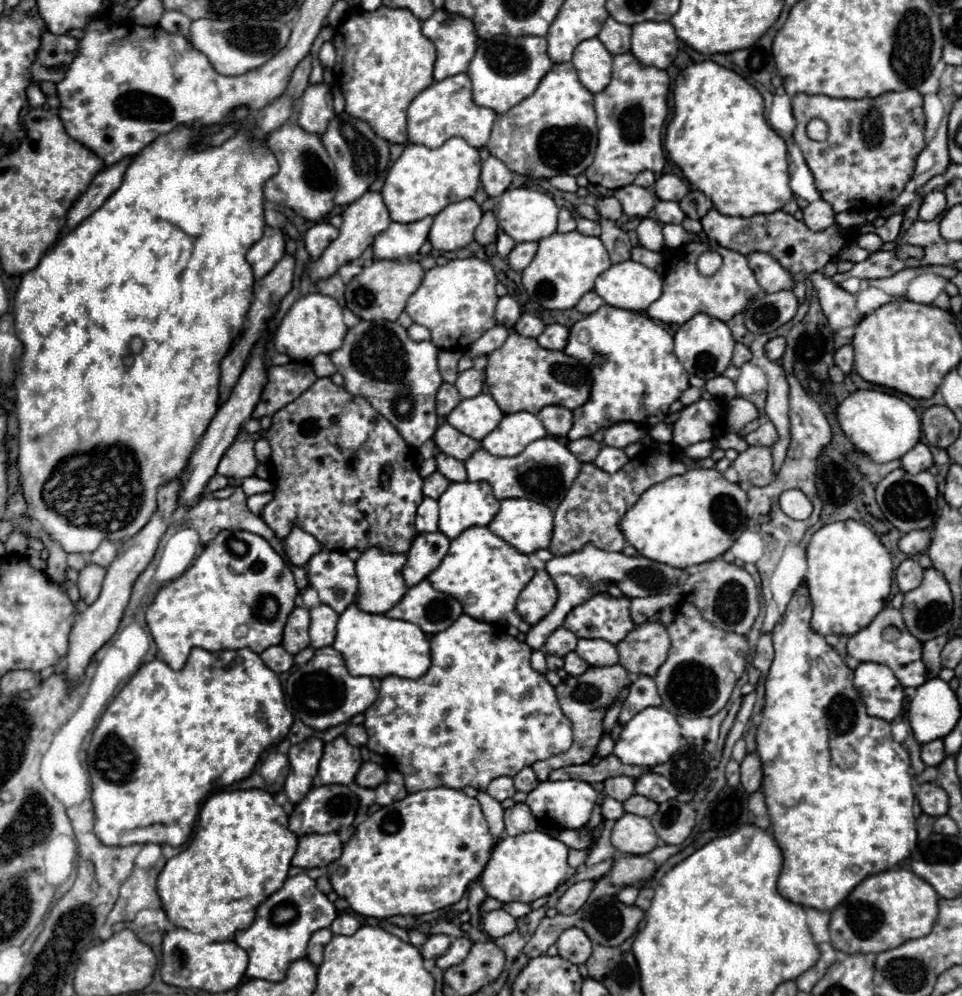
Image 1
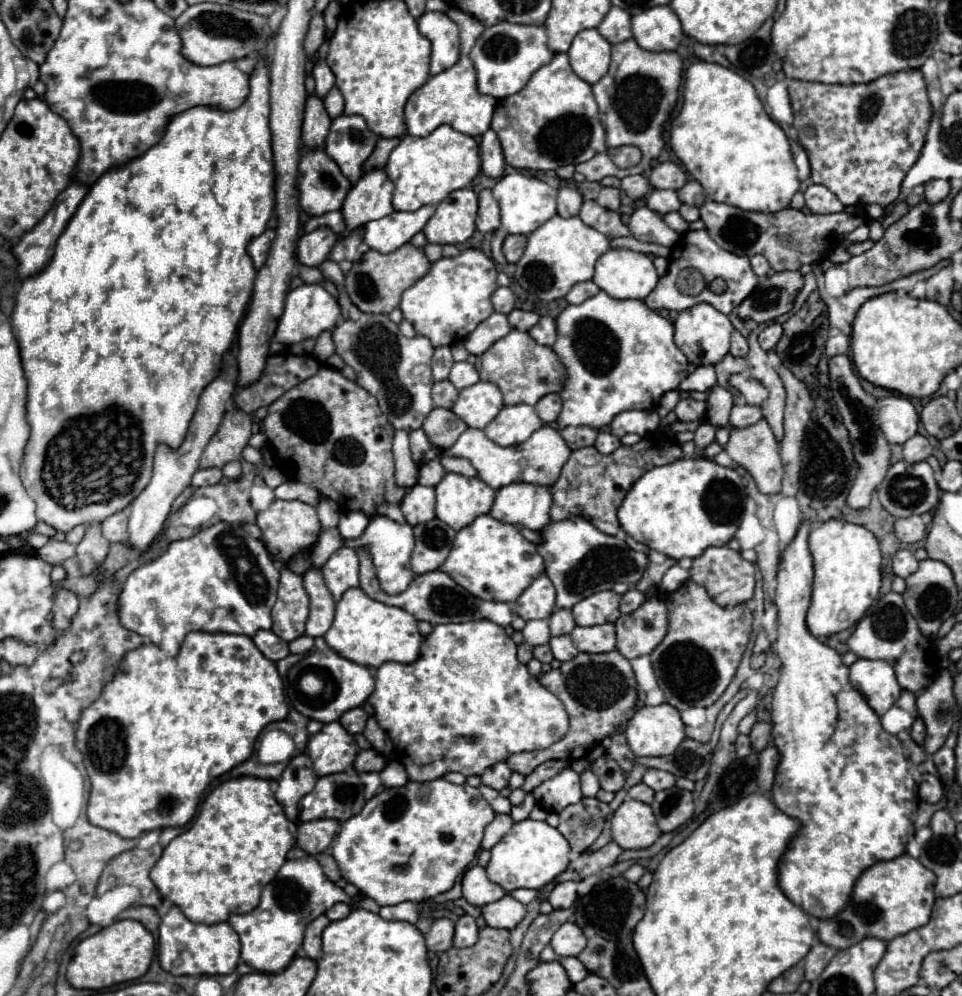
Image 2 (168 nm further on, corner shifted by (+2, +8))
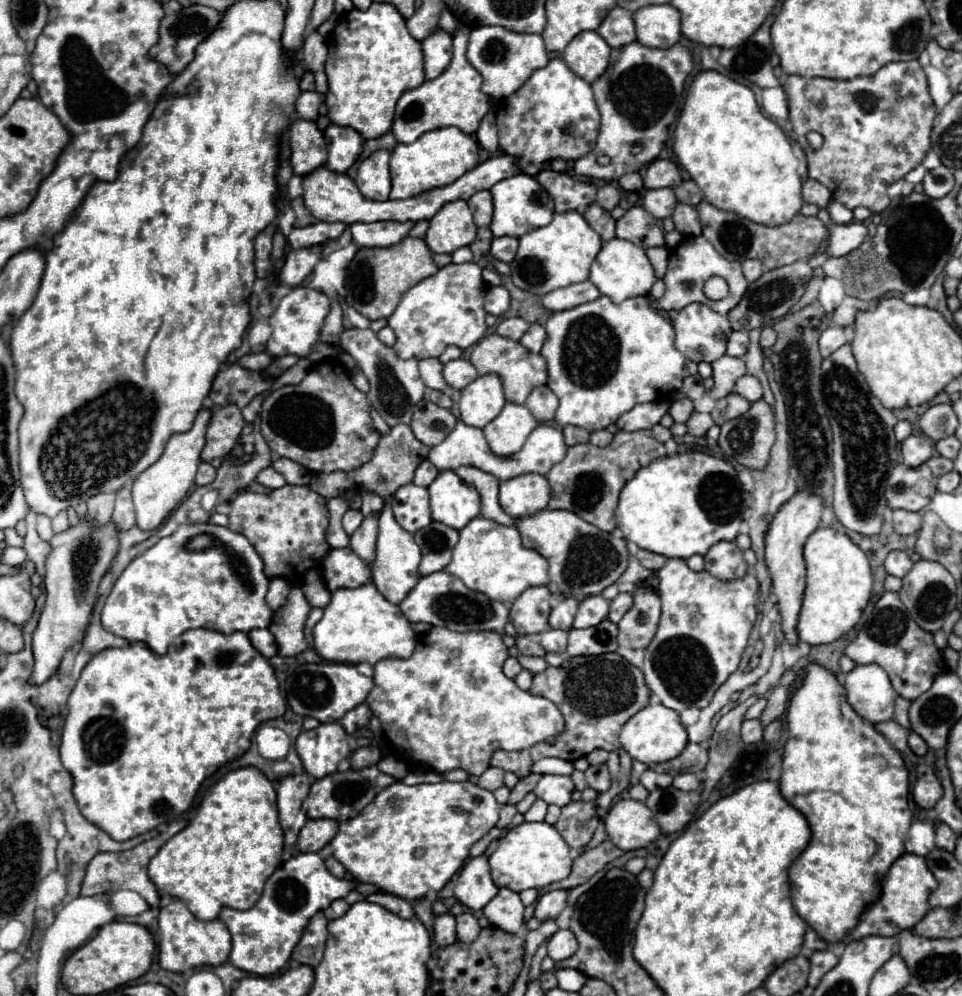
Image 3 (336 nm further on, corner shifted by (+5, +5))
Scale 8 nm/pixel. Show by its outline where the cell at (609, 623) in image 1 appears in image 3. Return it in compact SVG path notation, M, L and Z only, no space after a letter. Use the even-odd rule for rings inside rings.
M589 596L579 604L573 628L597 626L601 620L607 618L607 612L609 612L609 600L605 600L603 596Z

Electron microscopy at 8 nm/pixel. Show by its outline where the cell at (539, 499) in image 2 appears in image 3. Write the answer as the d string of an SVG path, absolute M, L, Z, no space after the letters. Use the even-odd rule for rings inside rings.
M521 474L501 482L499 502L501 508L513 516L531 516L543 508L551 498L551 488L547 478L541 474Z

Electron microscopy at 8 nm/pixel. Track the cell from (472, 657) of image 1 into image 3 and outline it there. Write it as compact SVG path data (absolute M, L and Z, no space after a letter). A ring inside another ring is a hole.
M433 626L419 638L409 658L383 658L375 664L375 686L367 696L367 706L379 718L385 736L395 746L401 760L417 762L439 772L463 768L469 774L481 776L495 748L523 750L537 742L555 740L565 728L565 720L553 702L523 692L513 680L503 676L503 662L507 656L499 632L459 634L449 628Z

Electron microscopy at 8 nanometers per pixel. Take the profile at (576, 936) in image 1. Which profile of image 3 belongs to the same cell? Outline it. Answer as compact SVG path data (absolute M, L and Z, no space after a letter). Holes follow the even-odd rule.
M557 930L547 944L547 956L555 962L561 962L577 952L577 940L571 930Z

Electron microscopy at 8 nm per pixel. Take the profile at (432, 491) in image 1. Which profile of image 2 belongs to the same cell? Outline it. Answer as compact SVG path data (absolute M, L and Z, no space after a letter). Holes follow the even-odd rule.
M436 457L436 459L432 459L430 463L426 463L426 465L420 467L418 483L420 483L420 485L426 485L426 487L436 487L436 485L442 481L444 473L446 473L446 471L444 471L442 465L440 465L440 457Z

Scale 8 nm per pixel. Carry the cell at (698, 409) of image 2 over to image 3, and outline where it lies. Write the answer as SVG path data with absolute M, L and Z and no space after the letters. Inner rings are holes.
M683 398L683 400L675 400L669 408L669 414L673 416L675 422L687 422L689 416L693 414L693 402L689 398Z

